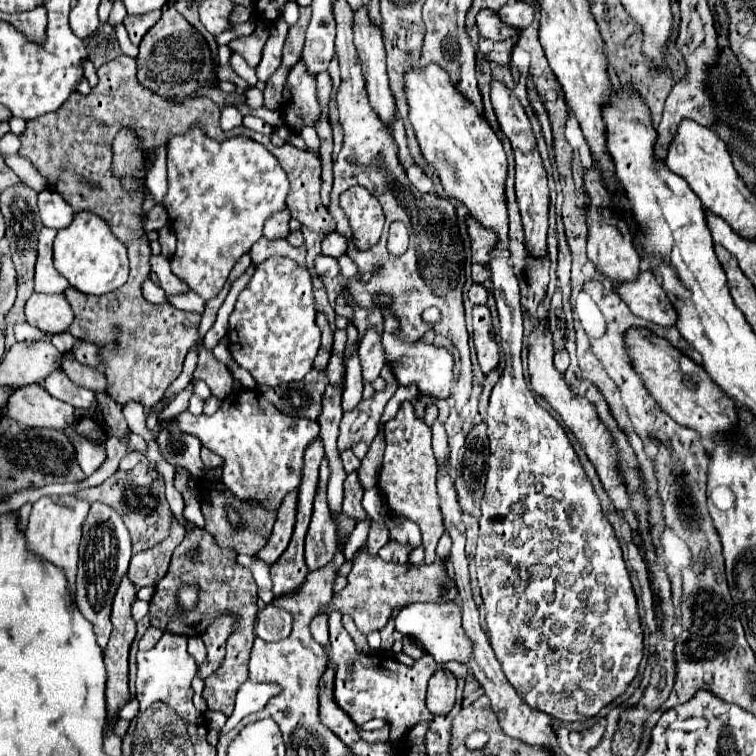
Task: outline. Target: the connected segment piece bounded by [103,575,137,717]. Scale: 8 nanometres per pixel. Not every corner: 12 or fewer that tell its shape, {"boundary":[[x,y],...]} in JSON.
{"boundary":[[125,575],[113,601],[113,633],[105,647],[107,715],[129,699],[127,657],[135,639],[131,605]]}

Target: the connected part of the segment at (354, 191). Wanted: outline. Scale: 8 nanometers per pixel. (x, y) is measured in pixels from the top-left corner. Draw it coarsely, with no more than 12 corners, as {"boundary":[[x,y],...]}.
{"boundary":[[365,187],[341,193],[357,249],[383,231],[383,209]]}

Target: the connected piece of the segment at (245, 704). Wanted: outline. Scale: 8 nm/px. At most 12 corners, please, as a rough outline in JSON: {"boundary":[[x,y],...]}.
{"boundary":[[247,679],[237,691],[233,715],[221,734],[231,731],[243,717],[259,713],[280,693],[274,683]]}

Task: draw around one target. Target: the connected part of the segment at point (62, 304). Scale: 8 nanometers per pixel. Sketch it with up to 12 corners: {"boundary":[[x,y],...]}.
{"boundary":[[33,293],[29,325],[53,335],[67,331],[73,311],[63,295]]}

